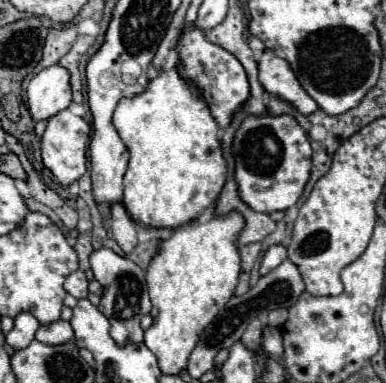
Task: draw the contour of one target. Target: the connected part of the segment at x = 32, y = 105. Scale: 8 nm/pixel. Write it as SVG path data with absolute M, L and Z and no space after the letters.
M55 63L39 71L27 87L27 107L33 119L49 119L71 103L69 71Z

